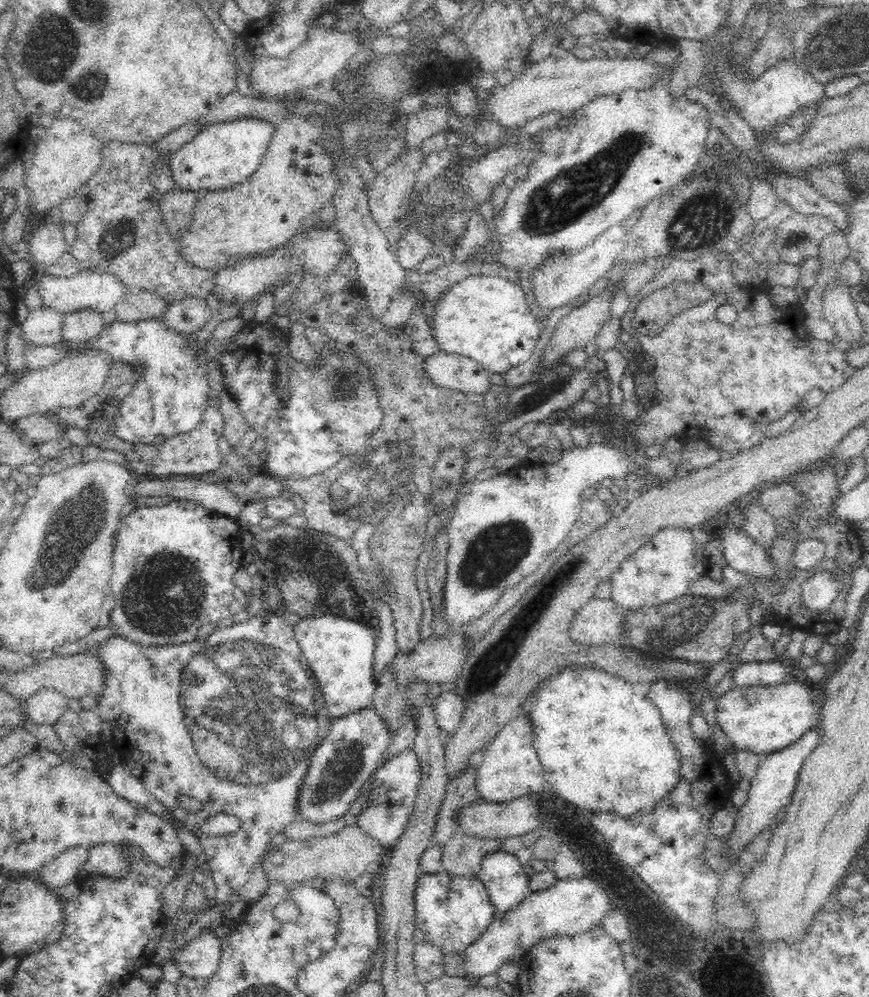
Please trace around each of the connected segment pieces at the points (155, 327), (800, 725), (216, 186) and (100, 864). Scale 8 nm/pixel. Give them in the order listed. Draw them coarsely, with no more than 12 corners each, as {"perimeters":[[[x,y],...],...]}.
{"perimeters":[[[160,318],[84,344],[140,373],[114,415],[125,444],[161,446],[206,410],[207,350]],[[811,683],[732,686],[717,723],[738,750],[800,740],[818,707]],[[240,118],[202,127],[168,156],[175,188],[242,184],[275,126]],[[120,845],[90,848],[77,873],[82,877],[125,877],[127,854]]]}

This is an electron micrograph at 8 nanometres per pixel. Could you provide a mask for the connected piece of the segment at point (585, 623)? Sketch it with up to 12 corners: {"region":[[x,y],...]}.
{"region":[[590,598],[572,619],[583,649],[620,640],[626,614]]}

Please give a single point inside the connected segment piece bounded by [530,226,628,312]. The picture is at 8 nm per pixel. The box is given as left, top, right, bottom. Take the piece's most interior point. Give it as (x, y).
(561, 279)

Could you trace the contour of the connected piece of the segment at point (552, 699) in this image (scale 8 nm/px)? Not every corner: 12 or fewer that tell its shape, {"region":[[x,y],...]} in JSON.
{"region":[[581,663],[525,709],[582,810],[652,812],[682,757],[660,709]]}

